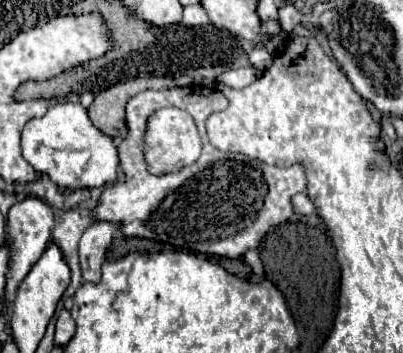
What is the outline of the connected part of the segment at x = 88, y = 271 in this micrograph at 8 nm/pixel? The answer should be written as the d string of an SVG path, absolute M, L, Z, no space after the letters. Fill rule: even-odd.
M107 222L91 224L81 240L79 240L79 266L85 282L99 284L101 280L101 264L105 258L105 250L111 244L119 226Z

